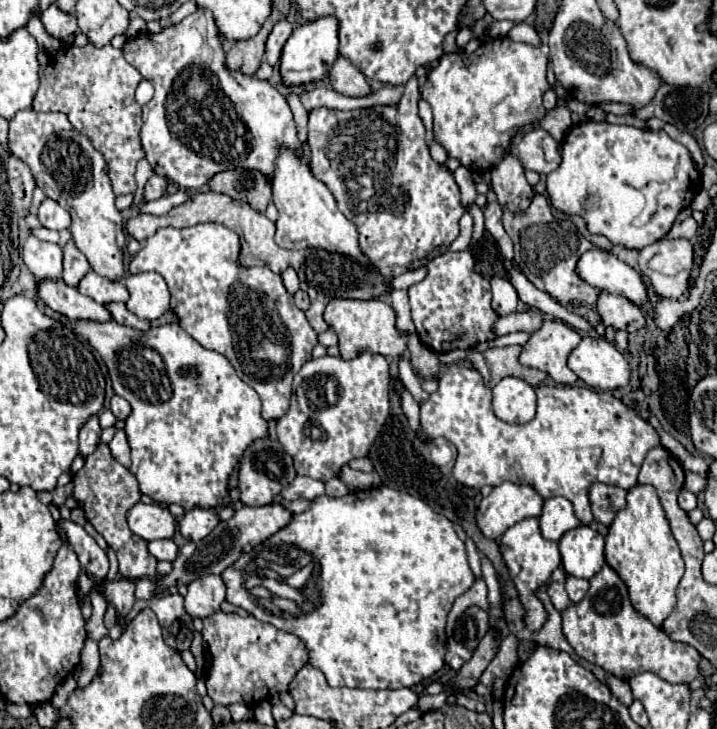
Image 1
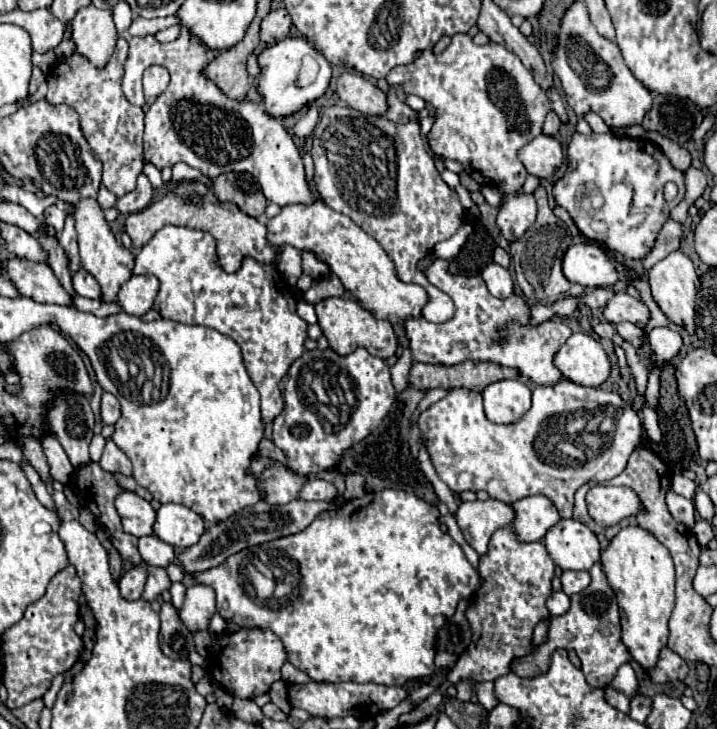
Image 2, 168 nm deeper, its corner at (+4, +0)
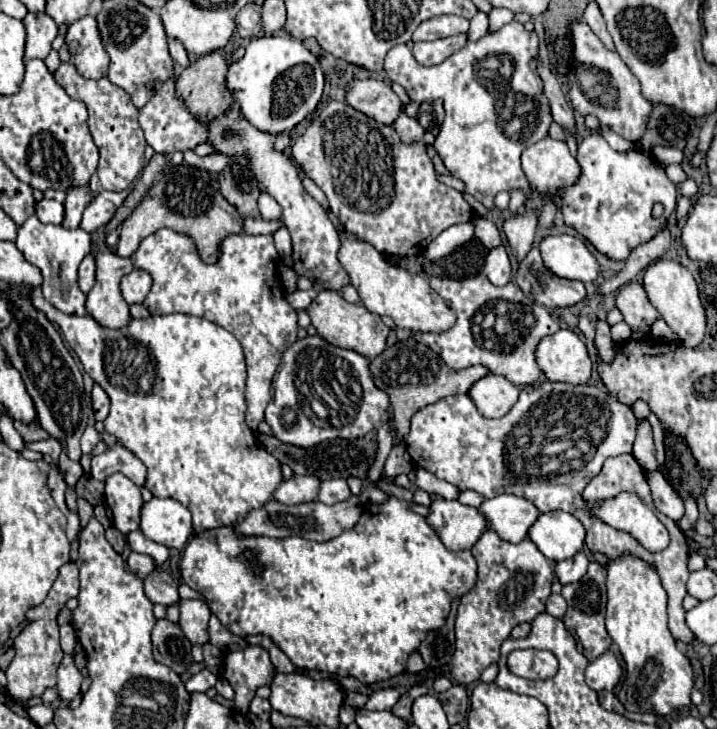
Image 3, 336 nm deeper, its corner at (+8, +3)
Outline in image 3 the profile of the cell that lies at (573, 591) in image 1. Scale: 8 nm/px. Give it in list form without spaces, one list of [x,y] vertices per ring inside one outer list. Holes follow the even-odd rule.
[[[577,552],[575,556],[557,562],[555,574],[557,574],[561,584],[571,584],[571,582],[577,582],[587,572],[587,564],[589,564],[587,554],[585,552]]]

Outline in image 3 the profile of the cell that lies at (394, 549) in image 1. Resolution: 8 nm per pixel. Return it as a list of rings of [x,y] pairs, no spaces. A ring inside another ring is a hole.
[[[389,498],[385,504],[365,506],[353,530],[319,544],[305,538],[243,536],[235,526],[223,526],[193,536],[183,552],[183,582],[201,592],[211,612],[237,636],[269,636],[299,668],[353,676],[363,684],[393,678],[405,672],[411,650],[449,616],[451,600],[467,594],[477,580],[477,564],[469,550],[449,552],[427,520],[409,510],[411,502]],[[247,550],[257,558],[257,568],[247,560]]]

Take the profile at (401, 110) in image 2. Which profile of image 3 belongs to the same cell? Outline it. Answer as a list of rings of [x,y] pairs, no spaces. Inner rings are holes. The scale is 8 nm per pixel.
[[[405,112],[399,114],[399,118],[395,120],[393,128],[397,130],[399,138],[401,138],[405,144],[417,142],[417,140],[421,140],[421,136],[423,136],[423,128],[421,128],[421,124],[419,124],[415,118],[409,118]]]

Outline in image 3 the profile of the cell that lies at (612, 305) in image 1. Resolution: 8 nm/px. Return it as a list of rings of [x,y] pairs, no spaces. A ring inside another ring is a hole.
[[[637,282],[627,284],[619,292],[619,296],[617,296],[617,308],[621,310],[625,322],[631,326],[631,330],[649,332],[653,322],[659,318],[657,308],[649,302],[647,292]]]

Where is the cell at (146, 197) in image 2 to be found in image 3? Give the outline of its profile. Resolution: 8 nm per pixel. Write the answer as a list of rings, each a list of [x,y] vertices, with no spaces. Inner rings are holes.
[[[123,190],[123,192],[99,192],[99,196],[85,208],[85,212],[83,212],[83,220],[81,220],[81,228],[85,230],[85,232],[97,232],[101,226],[105,226],[111,218],[113,218],[113,214],[115,214],[115,210],[123,204],[123,200],[127,198],[127,194],[129,194],[131,190]]]

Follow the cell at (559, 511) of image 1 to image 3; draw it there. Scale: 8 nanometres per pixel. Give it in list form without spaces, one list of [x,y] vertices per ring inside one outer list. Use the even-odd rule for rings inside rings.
[[[501,494],[491,500],[483,500],[477,508],[491,530],[499,534],[501,540],[521,542],[527,536],[529,526],[537,520],[539,510],[525,498],[513,494]]]

